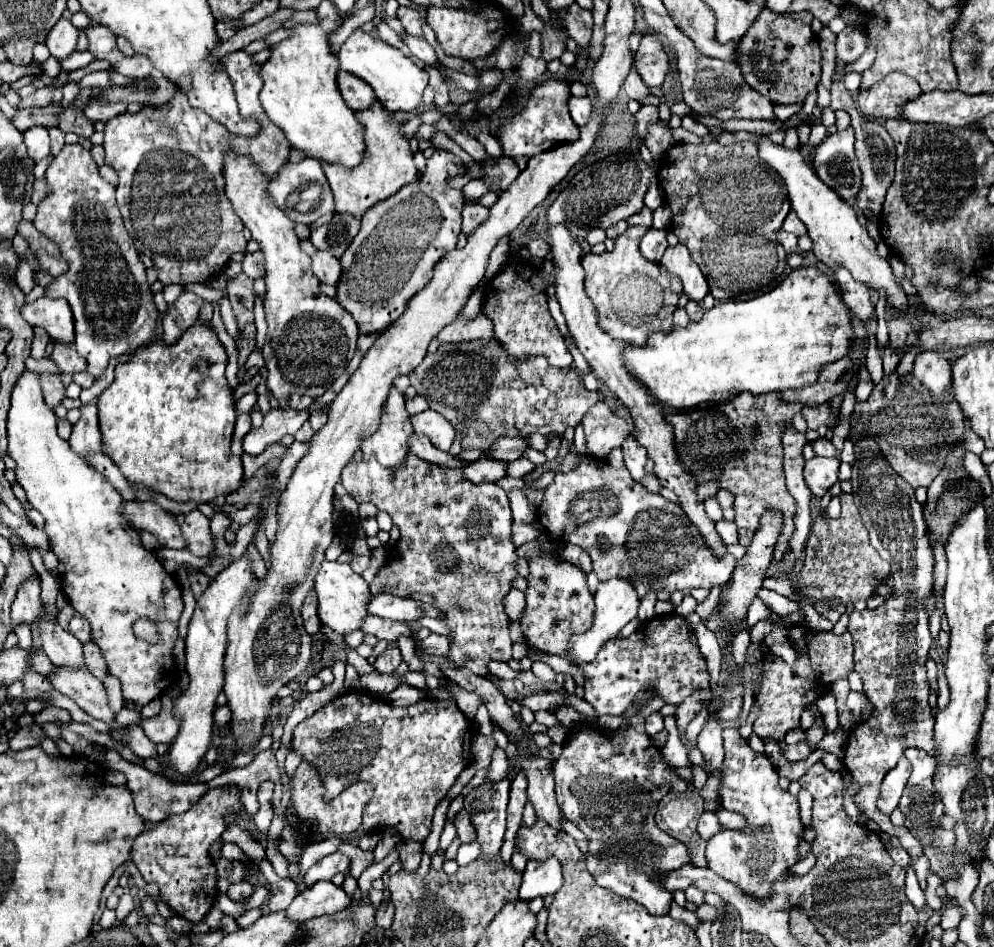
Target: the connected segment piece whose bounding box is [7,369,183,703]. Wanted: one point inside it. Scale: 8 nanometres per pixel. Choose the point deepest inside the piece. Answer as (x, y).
(109, 578)

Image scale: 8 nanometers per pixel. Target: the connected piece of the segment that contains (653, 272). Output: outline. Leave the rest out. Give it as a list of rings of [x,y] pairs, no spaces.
[[[629,227],[617,237],[613,251],[601,255],[587,253],[581,259],[585,269],[585,293],[599,313],[599,327],[615,339],[633,343],[645,343],[649,331],[667,331],[673,327],[671,315],[681,297],[681,283],[669,279],[659,263],[651,263],[639,253],[639,241],[645,231],[647,227]]]

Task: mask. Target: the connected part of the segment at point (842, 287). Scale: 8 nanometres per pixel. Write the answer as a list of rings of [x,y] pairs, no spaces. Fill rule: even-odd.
[[[837,267],[833,271],[833,277],[837,281],[837,287],[841,291],[843,301],[847,303],[847,307],[853,311],[855,317],[859,317],[861,321],[873,319],[875,317],[875,309],[869,301],[869,293],[865,283],[859,283],[853,279],[853,275],[845,269],[845,267]]]

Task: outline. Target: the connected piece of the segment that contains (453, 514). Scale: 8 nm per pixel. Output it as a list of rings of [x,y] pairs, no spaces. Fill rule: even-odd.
[[[409,455],[405,467],[387,469],[375,459],[371,461],[351,461],[343,469],[343,487],[357,503],[373,503],[379,511],[387,511],[393,523],[399,527],[401,537],[393,549],[389,561],[379,569],[371,583],[371,591],[399,593],[407,597],[409,593],[423,593],[435,599],[435,607],[445,613],[443,623],[449,625],[449,653],[445,655],[457,667],[469,669],[475,675],[485,677],[489,661],[507,661],[511,657],[511,637],[509,637],[509,615],[505,613],[503,599],[513,589],[513,579],[517,573],[517,553],[511,541],[511,509],[505,491],[497,483],[473,485],[461,479],[461,471],[449,467],[433,467],[415,455]]]

